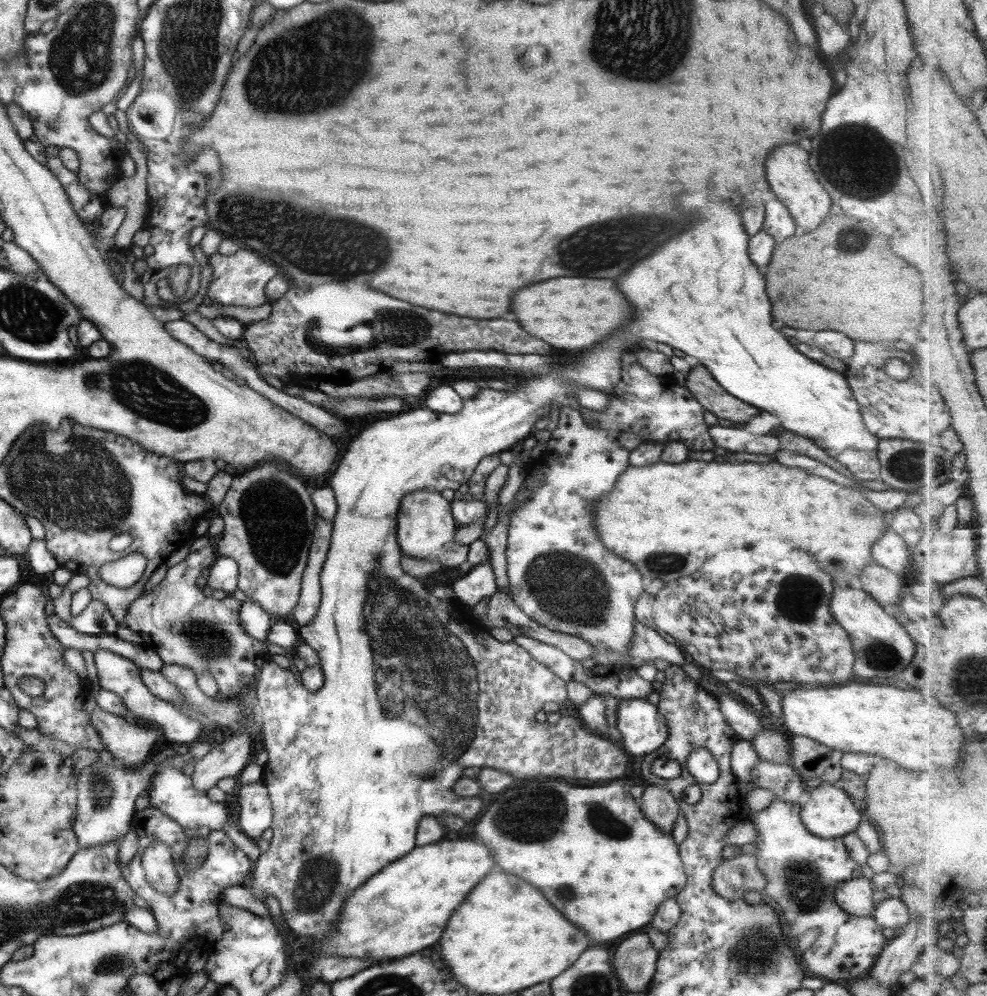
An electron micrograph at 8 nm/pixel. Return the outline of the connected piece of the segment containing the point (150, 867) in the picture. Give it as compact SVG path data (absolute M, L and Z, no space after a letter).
M152 842L141 857L141 866L145 871L145 881L159 893L165 893L172 898L179 878L175 862L171 858L171 850L167 844L162 842Z

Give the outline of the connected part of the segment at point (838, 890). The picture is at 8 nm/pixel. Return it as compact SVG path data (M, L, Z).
M865 877L853 878L835 885L834 901L843 911L865 917L872 915L874 910L871 882Z

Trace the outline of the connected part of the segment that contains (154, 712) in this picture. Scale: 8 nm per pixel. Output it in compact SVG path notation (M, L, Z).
M95 650L92 654L100 688L119 696L127 711L131 711L136 717L141 717L145 720L149 719L153 722L154 727L161 731L163 738L171 746L183 743L189 744L201 737L204 730L201 723L193 718L189 718L188 715L179 711L177 707L173 707L171 703L165 702L151 694L147 687L141 683L139 669L131 661L107 650Z

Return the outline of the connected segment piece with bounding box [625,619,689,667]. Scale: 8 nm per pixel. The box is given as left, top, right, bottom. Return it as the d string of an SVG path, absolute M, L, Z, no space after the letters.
M634 619L631 630L631 642L625 652L627 658L641 658L644 662L654 662L655 659L661 658L670 665L680 667L689 661L677 645L667 643L654 628L640 624Z

